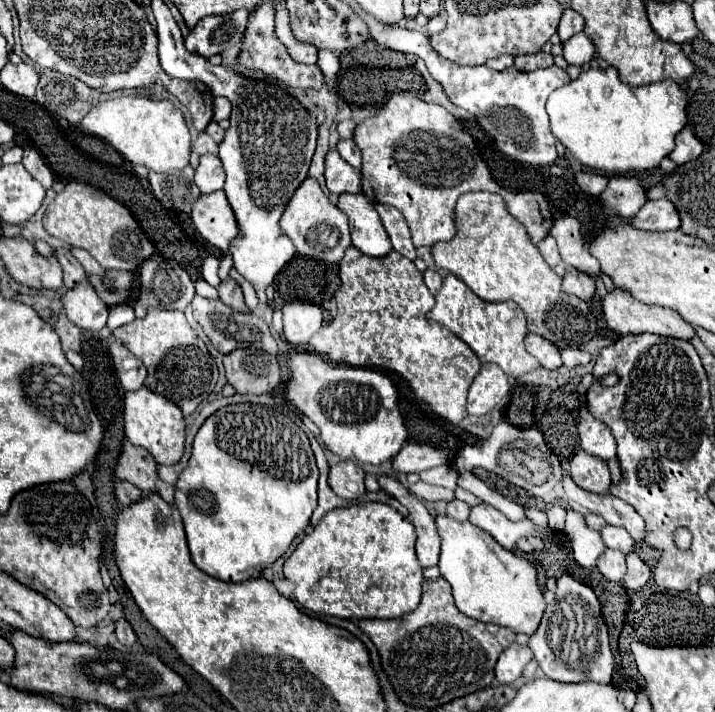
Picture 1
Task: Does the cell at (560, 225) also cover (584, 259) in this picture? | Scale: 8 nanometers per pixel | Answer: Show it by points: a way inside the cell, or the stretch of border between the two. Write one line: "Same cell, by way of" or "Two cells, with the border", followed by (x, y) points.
Same cell, by way of (582, 258)

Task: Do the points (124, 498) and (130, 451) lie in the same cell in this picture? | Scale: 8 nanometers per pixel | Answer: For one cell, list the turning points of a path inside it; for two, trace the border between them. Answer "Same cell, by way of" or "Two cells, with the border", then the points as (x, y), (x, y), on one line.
Two cells, with the border (117, 479), (122, 482), (128, 481), (132, 483), (135, 487), (141, 489), (145, 495)

